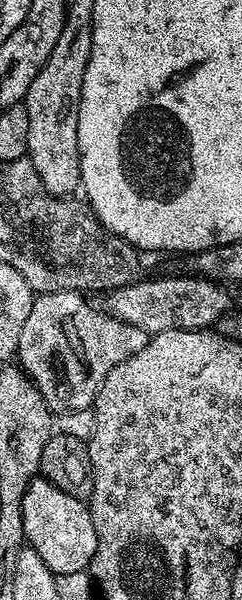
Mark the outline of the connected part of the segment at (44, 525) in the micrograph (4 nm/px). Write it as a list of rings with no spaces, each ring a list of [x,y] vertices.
[[[41,477],[24,489],[24,533],[28,546],[40,553],[40,561],[55,577],[87,570],[96,553],[96,525],[92,525],[89,506]]]

